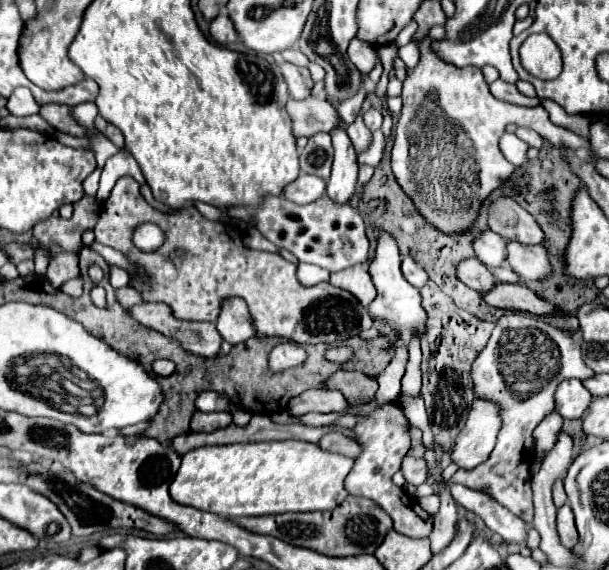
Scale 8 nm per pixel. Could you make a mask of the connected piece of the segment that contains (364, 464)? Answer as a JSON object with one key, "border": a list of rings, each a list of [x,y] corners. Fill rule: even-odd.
{"border":[[[386,402],[372,412],[356,412],[360,422],[352,428],[354,440],[362,448],[360,456],[354,460],[350,474],[346,476],[346,492],[350,496],[364,496],[376,502],[384,512],[390,514],[394,530],[408,538],[428,538],[434,528],[434,516],[420,508],[420,504],[406,494],[404,488],[394,486],[392,476],[400,470],[400,462],[410,450],[410,424],[398,404]]]}

